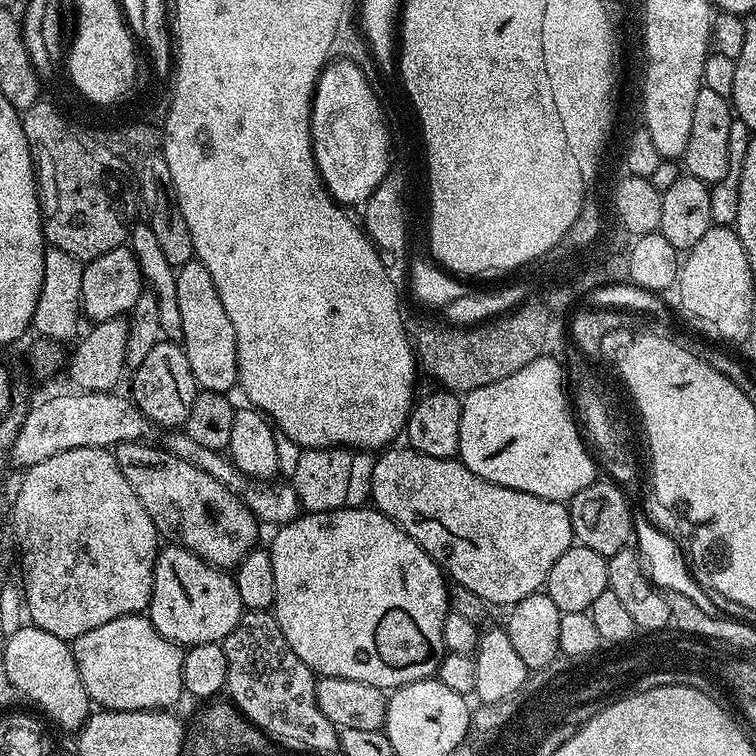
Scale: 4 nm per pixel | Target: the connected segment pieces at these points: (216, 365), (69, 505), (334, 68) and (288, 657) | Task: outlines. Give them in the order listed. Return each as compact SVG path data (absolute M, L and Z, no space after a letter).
M187 260L176 268L176 285L178 311L182 317L179 343L186 354L186 362L190 362L197 385L206 392L231 393L231 388L235 389L238 384L238 346L234 325L226 314L226 306L222 306L222 298L218 298L210 270L206 270L200 260Z
M75 448L74 450L66 450L62 454L54 454L50 458L46 458L42 462L38 462L33 468L27 469L22 475L22 490L18 490L18 494L11 501L12 504L12 524L10 531L16 538L16 547L18 549L18 568L20 566L20 576L24 579L22 583L22 599L26 609L26 616L35 627L46 630L46 634L54 634L58 638L69 642L76 640L82 634L86 634L86 630L94 630L94 626L102 626L106 622L114 622L114 618L122 618L123 616L135 616L143 613L148 607L150 598L152 597L152 579L154 578L154 566L156 565L156 554L158 551L158 533L154 522L150 518L150 514L146 514L146 506L142 506L142 502L138 502L138 494L134 494L134 490L130 486L130 482L126 482L126 474L122 474L122 470L118 466L115 455L107 448Z
M338 58L320 73L312 99L311 134L316 167L329 195L348 208L365 205L388 171L389 135L380 101L354 63Z
M245 610L238 626L222 641L222 647L228 663L227 695L232 695L231 703L247 720L277 741L285 740L312 752L335 753L339 749L340 733L336 725L318 710L317 673L290 650L271 611Z

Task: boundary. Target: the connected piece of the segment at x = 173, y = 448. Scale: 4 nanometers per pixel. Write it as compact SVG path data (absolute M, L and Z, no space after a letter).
M172 430L165 436L168 437L162 441L162 444L168 453L190 462L190 466L198 466L198 470L206 470L206 474L210 474L210 478L218 478L218 482L222 482L222 486L229 488L255 514L261 525L283 526L301 515L302 507L298 494L295 493L291 483L276 484L277 482L254 480L244 472L239 472L236 465L223 451L215 452L206 446L198 446L198 442L194 442L194 438L190 438L183 430Z

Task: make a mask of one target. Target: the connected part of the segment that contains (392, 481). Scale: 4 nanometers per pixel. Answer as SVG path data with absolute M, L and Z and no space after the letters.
M407 446L396 447L377 455L380 457L372 468L371 503L414 538L455 583L474 590L489 606L517 604L547 585L554 562L574 543L567 503L486 482L486 478L474 474L458 458L430 458Z

